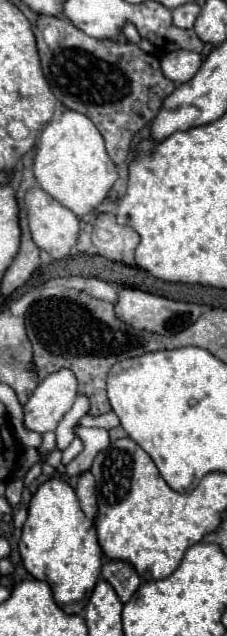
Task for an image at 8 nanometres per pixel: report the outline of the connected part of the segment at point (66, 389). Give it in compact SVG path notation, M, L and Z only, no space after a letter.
M61 369L45 377L31 399L23 405L23 423L29 431L47 433L55 431L57 423L71 409L77 397L77 379L71 371Z

